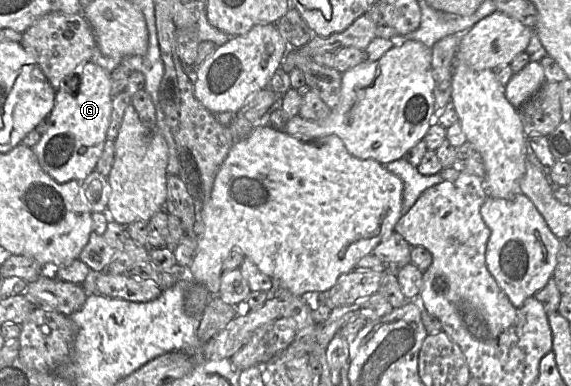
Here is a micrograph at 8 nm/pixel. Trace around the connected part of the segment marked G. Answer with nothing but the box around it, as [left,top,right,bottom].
[32,60,113,183]

